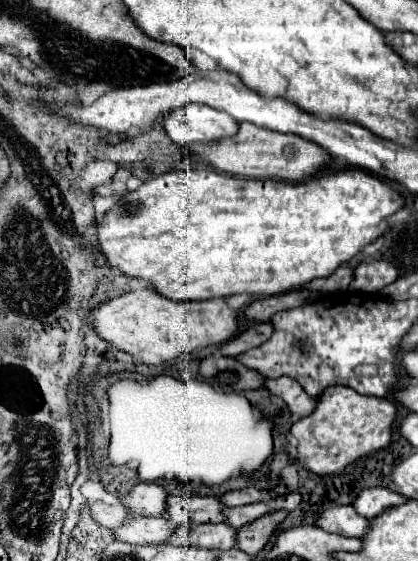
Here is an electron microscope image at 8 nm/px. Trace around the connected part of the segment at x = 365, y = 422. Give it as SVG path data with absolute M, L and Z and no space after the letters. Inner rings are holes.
M291 377L267 379L265 385L271 393L279 395L291 409L293 417L299 419L293 423L293 437L299 443L299 465L317 475L341 473L359 457L385 449L391 441L391 429L397 417L397 405L393 399L367 397L351 387L335 385L325 389L317 403L317 399L311 399L311 395L307 395Z

